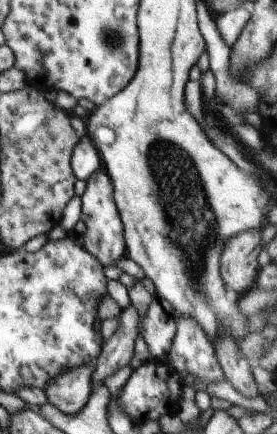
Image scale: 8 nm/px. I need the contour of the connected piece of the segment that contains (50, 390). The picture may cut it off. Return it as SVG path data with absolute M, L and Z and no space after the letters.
M91 360L86 364L79 364L51 378L42 389L46 401L65 415L77 413L91 393L94 363Z

